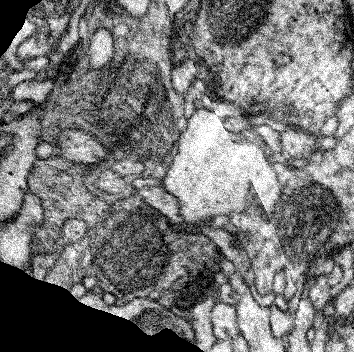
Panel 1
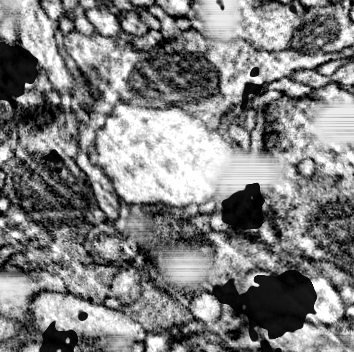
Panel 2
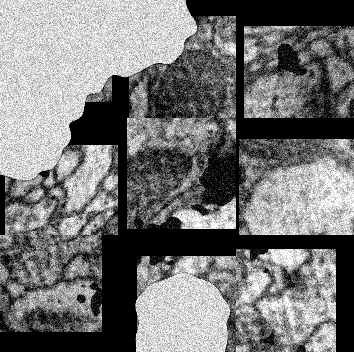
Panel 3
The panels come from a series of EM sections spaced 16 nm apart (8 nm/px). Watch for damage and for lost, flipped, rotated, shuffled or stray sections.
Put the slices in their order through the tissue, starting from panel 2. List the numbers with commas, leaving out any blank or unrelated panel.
2, 1, 3

